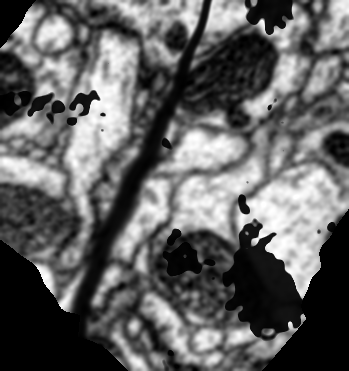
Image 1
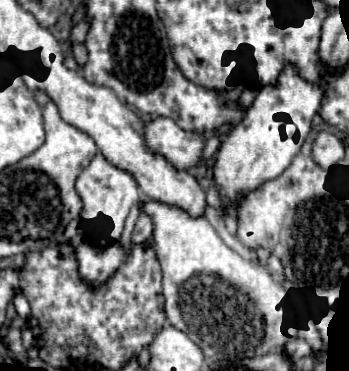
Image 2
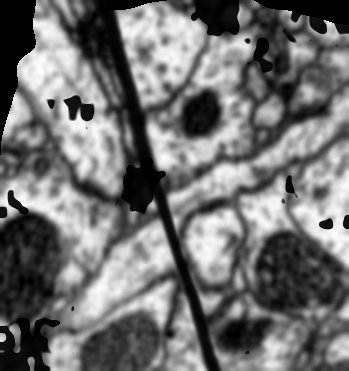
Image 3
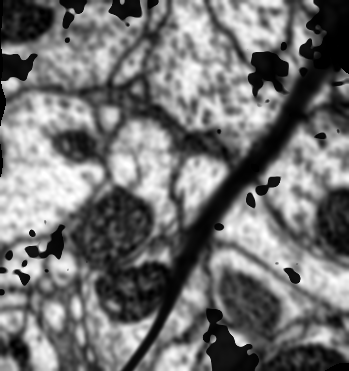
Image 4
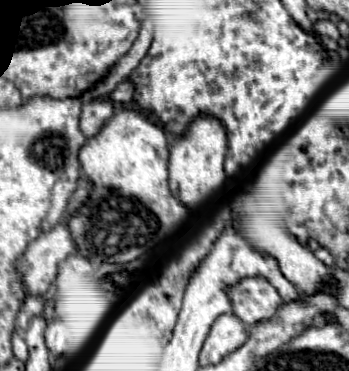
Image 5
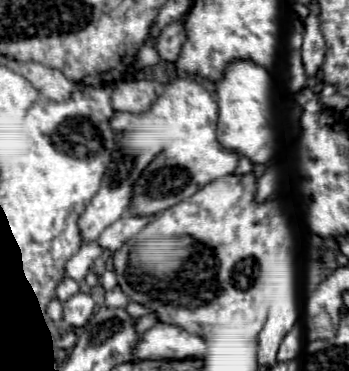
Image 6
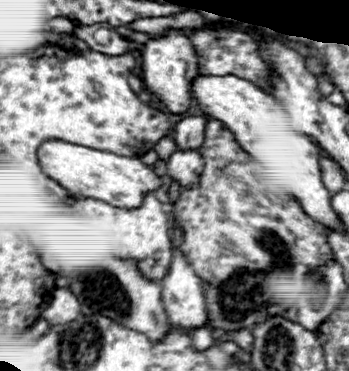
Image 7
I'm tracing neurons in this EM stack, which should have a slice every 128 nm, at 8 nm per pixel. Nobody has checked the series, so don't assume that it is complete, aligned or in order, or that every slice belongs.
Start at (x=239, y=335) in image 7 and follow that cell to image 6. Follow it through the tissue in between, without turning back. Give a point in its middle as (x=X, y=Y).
(x=115, y=299)

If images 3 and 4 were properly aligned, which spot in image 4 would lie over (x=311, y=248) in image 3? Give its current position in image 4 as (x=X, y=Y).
(x=85, y=210)

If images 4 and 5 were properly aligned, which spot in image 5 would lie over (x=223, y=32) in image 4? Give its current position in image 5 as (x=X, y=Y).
(x=206, y=49)

